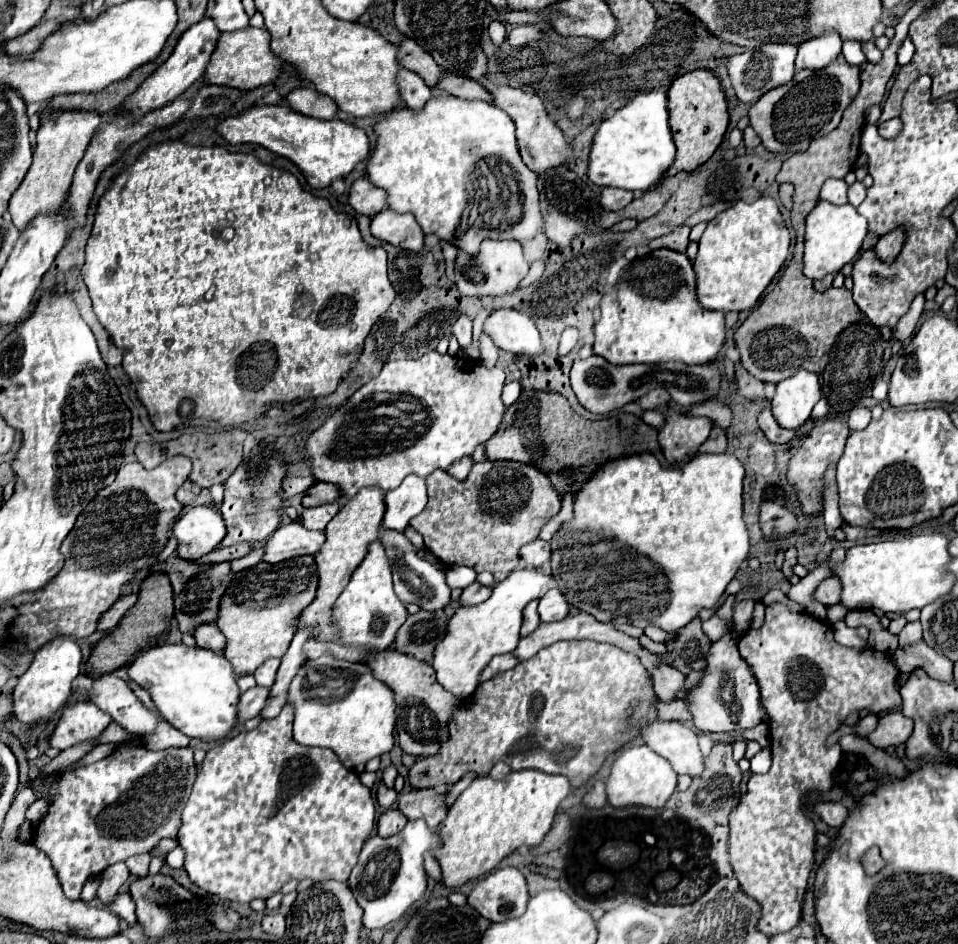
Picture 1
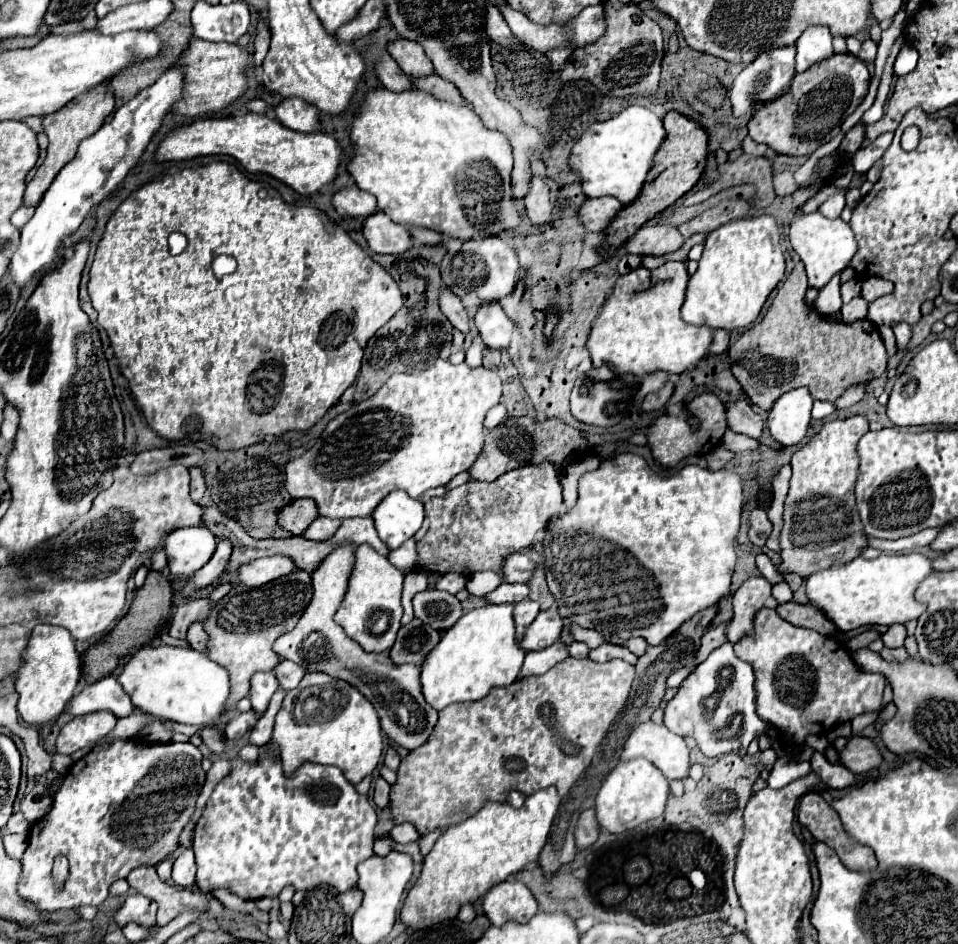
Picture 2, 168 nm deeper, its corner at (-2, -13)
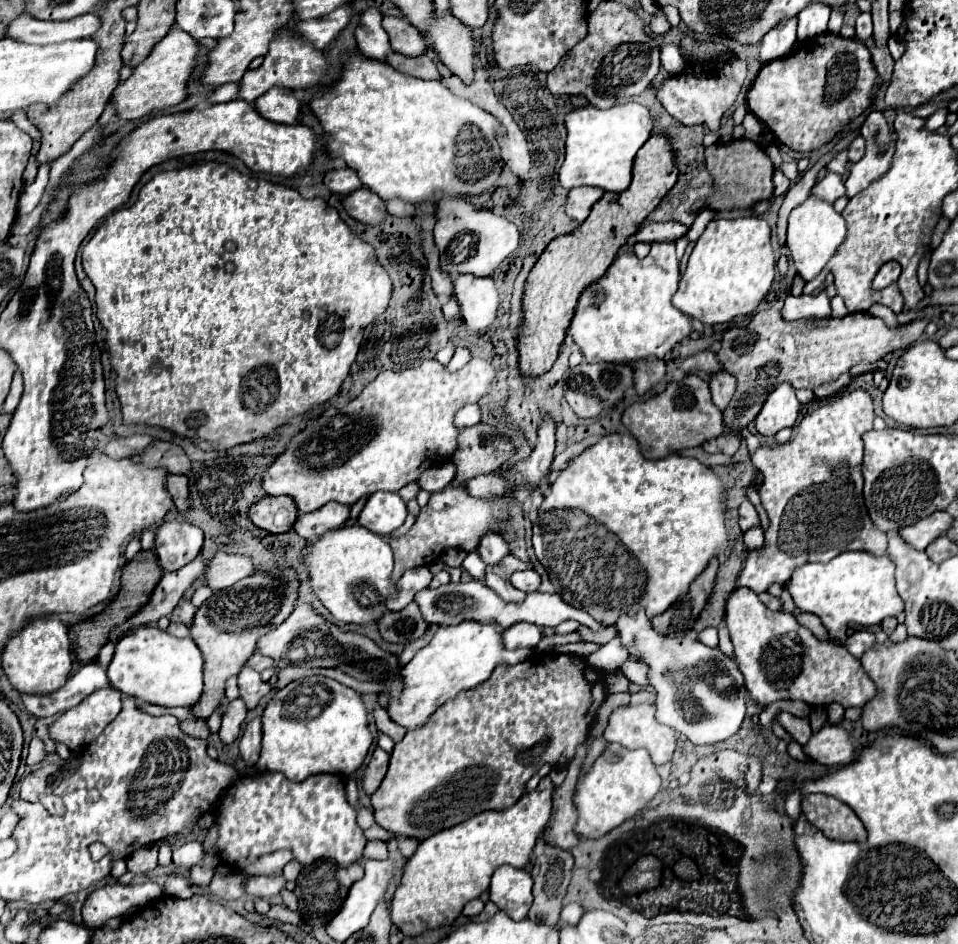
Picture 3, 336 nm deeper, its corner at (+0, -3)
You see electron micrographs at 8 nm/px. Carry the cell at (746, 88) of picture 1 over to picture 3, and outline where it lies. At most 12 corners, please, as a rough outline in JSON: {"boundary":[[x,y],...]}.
{"boundary":[[797,17],[783,19],[763,37],[759,61],[789,55],[797,41]]}

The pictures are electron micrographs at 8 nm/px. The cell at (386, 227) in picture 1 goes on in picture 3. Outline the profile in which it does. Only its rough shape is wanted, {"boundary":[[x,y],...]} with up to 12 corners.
{"boundary":[[365,187],[351,191],[345,211],[365,225],[379,225],[385,201]]}

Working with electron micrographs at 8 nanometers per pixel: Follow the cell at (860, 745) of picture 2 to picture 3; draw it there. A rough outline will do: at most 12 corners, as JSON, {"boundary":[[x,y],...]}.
{"boundary":[[825,725],[803,745],[821,765],[847,765],[855,749],[843,727]]}

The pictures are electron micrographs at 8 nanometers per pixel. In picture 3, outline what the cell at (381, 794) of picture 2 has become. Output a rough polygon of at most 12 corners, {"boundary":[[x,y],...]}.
{"boundary":[[381,747],[363,775],[363,789],[371,795],[383,781],[389,767],[389,753]]}

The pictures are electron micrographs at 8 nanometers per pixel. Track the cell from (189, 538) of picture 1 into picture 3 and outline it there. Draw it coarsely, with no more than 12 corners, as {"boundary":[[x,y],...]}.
{"boundary":[[187,521],[157,529],[155,555],[163,571],[191,563],[203,531]]}

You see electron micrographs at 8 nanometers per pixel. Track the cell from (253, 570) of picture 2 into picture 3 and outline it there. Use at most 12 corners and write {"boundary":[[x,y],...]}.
{"boundary":[[213,553],[205,583],[225,589],[255,573],[249,557]]}

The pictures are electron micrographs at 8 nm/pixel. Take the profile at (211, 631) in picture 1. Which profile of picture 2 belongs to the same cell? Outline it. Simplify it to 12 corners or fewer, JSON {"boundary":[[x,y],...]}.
{"boundary":[[193,623],[187,641],[193,649],[205,653],[209,635],[201,623]]}

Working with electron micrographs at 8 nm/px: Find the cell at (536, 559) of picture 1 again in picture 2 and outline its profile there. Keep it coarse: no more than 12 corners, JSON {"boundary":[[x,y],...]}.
{"boundary":[[513,553],[503,563],[509,583],[527,583],[537,563],[529,553]]}

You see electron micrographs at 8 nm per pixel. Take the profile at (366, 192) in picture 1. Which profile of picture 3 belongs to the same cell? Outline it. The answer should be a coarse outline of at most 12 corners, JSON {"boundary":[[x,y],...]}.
{"boundary":[[353,169],[327,171],[323,183],[337,195],[361,187]]}

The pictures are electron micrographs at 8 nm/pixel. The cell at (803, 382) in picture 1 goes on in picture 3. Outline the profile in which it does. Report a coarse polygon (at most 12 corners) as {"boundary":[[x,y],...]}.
{"boundary":[[783,383],[769,393],[755,419],[765,437],[793,427],[799,415],[795,389]]}

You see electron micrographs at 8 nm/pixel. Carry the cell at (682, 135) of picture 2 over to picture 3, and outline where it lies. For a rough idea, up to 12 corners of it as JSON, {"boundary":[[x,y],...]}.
{"boundary":[[651,137],[627,191],[603,195],[533,265],[519,373],[553,367],[581,291],[607,271],[675,185],[669,137]]}

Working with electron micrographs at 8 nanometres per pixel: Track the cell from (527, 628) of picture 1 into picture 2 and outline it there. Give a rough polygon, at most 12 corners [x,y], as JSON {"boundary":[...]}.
{"boundary":[[521,601],[515,605],[517,637],[527,627],[539,613],[539,603]]}

